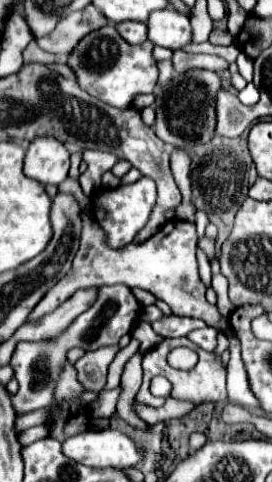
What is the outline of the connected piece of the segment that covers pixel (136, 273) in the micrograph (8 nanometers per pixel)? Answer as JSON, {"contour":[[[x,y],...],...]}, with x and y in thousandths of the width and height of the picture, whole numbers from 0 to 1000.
{"contour":[[[313,446],[298,512],[268,537],[261,562],[202,595],[188,595],[165,608],[165,616],[136,629],[136,637],[121,641],[107,662],[121,666],[121,658],[158,658],[165,649],[210,641],[210,633],[224,633],[283,600],[452,587],[467,595],[518,595],[518,600],[563,608],[577,620],[599,620],[651,654],[732,658],[768,678],[820,683],[827,691],[849,691],[842,662],[820,658],[805,649],[805,641],[790,633],[768,633],[754,620],[754,591],[732,579],[717,521],[724,521],[724,488],[717,488],[717,463],[702,463],[702,459],[614,459],[540,500],[482,504],[452,517],[415,517],[393,508],[393,488],[357,467],[357,459],[327,459],[327,446]]]}

